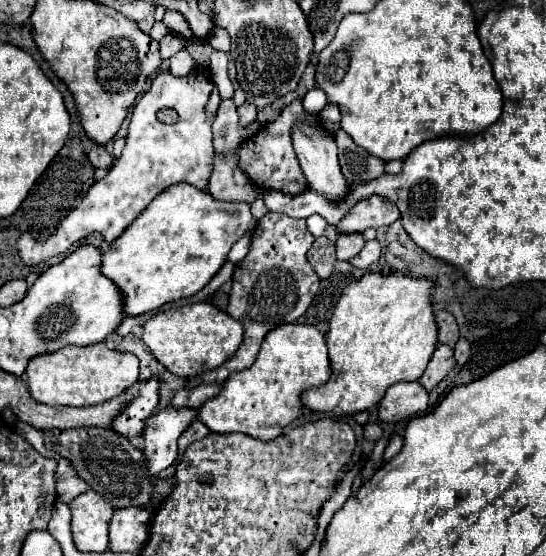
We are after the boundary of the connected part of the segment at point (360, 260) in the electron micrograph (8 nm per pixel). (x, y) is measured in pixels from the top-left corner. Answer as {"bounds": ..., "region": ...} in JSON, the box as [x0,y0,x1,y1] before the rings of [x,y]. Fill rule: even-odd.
{"bounds":[351,240,381,270],"region":[[[371,240],[371,242],[365,242],[361,254],[357,254],[357,256],[351,260],[351,264],[353,264],[355,268],[367,270],[367,268],[371,268],[373,264],[379,262],[379,256],[381,256],[381,244],[379,244],[377,240]]]}

